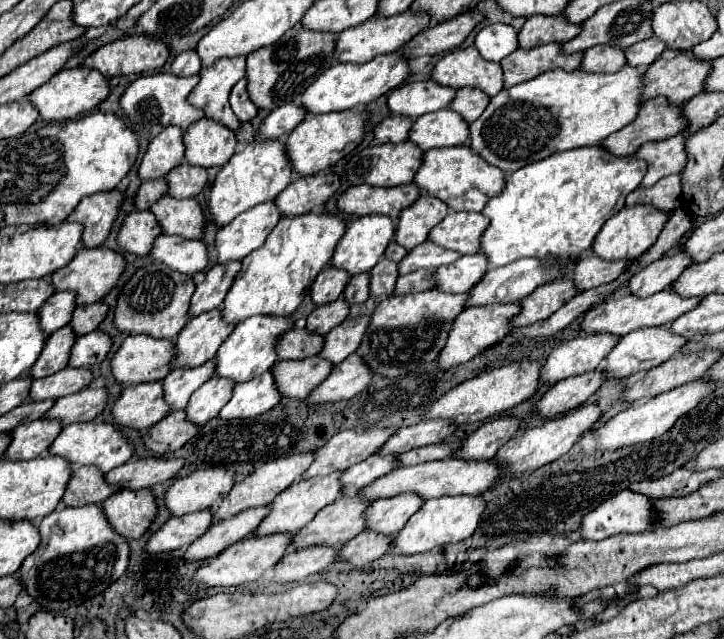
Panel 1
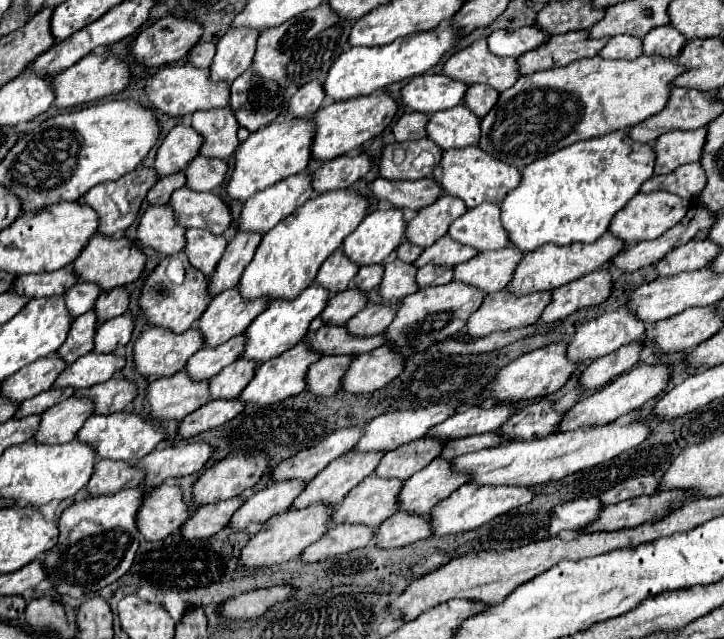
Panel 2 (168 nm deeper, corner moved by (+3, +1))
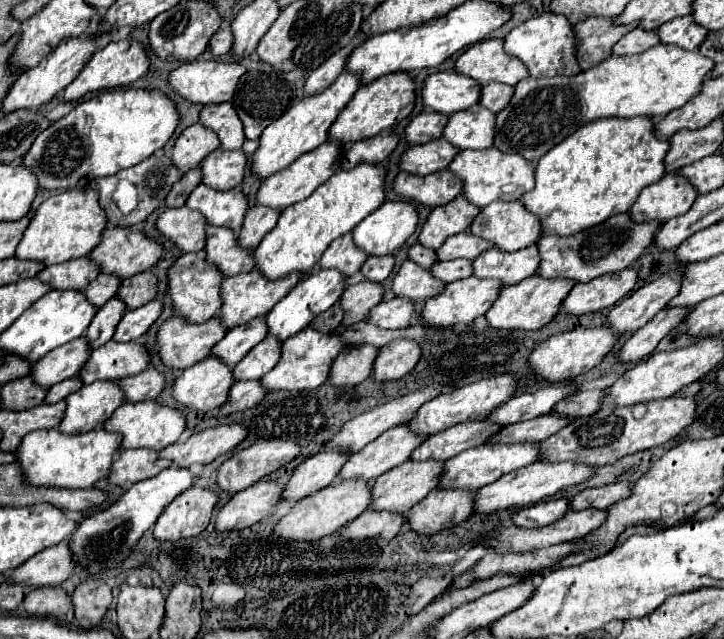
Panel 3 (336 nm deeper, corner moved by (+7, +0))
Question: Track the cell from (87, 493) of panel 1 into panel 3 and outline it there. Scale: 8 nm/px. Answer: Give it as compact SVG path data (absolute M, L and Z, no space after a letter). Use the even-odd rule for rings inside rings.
M126 449L114 461L108 481L112 485L126 485L138 483L158 475L162 469L170 467L168 459L158 457L158 451L150 449Z

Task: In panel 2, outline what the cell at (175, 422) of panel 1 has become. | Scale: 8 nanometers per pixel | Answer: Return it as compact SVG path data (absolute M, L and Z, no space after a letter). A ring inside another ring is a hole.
M238 398L234 400L212 400L204 406L200 406L198 410L194 410L192 414L188 414L180 424L178 424L178 438L192 438L204 430L216 428L228 420L232 420L236 414L240 414L244 410L244 404L238 402Z

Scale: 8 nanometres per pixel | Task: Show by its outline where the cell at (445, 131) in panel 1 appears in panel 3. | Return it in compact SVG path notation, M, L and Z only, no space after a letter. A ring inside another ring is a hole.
M474 105L450 115L444 127L444 139L458 149L488 149L494 143L494 113Z

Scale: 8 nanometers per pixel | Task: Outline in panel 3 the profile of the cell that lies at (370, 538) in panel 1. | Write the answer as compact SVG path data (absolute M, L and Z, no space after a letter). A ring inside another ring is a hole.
M438 489L408 511L408 525L420 535L434 535L466 521L474 513L476 491Z

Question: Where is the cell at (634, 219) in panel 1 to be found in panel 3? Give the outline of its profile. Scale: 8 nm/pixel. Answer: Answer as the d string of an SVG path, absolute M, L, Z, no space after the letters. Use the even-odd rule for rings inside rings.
M678 171L666 173L654 185L648 185L640 191L640 197L630 209L630 215L636 223L658 219L666 223L672 217L686 213L696 201L698 191L678 175Z

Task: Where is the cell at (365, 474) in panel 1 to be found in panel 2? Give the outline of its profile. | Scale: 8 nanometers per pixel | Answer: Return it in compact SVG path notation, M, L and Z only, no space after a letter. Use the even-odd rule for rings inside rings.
M420 438L408 444L398 446L382 456L378 466L374 468L374 476L380 478L402 478L408 480L414 472L426 468L440 452L444 442L434 438Z

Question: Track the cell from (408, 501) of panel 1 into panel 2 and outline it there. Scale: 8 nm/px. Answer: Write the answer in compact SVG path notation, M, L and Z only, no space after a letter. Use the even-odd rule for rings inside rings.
M436 458L424 470L410 476L398 492L398 508L410 514L428 514L436 502L466 484L466 474L450 472L450 462Z

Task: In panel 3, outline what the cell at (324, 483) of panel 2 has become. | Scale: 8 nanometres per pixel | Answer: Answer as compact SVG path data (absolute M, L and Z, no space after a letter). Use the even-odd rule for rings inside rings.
M398 425L382 433L358 453L350 455L340 471L340 479L362 477L366 481L374 481L378 475L408 461L412 451L418 449L418 445L426 441L426 437L428 435L414 435L406 425Z

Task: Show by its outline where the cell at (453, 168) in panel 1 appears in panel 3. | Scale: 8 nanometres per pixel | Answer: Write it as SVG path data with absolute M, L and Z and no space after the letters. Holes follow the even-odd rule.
M496 147L484 151L460 151L448 169L464 181L464 197L480 209L494 201L516 201L534 187L534 163L522 159L522 155L502 153Z

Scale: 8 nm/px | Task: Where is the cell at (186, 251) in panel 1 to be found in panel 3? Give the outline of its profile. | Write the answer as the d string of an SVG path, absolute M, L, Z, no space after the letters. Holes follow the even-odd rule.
M208 227L206 253L208 263L216 265L224 275L248 273L254 269L254 249L242 249L236 233L228 227Z

